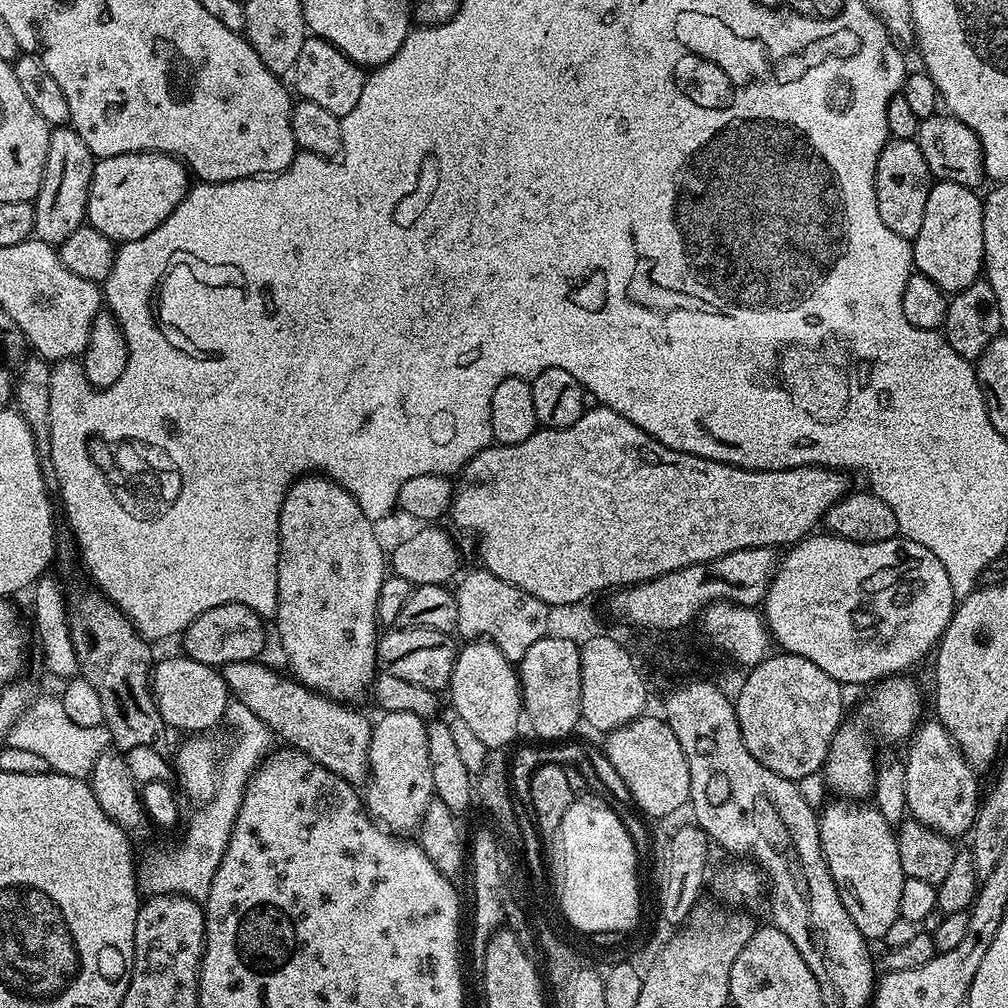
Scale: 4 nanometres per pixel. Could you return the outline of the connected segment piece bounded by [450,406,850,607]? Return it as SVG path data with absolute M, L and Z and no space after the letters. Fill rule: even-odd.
M603 406L589 407L580 415L574 426L565 428L540 428L526 442L517 444L496 444L481 450L468 464L464 465L454 484L450 520L453 520L464 532L473 532L480 543L480 560L483 571L502 578L502 582L510 582L510 586L518 586L518 590L526 590L526 594L534 594L544 604L563 606L567 603L578 604L587 601L587 596L595 592L607 593L621 586L631 586L642 580L653 580L662 574L670 574L674 570L682 570L691 564L710 562L714 558L722 558L722 554L734 554L734 550L747 548L779 549L779 544L791 546L803 540L813 531L815 524L823 521L825 514L843 496L850 491L849 477L834 468L783 468L759 472L753 468L736 468L733 464L723 464L717 460L707 460L689 452L679 452L667 448L663 442L656 440L644 428L634 426L622 414Z

